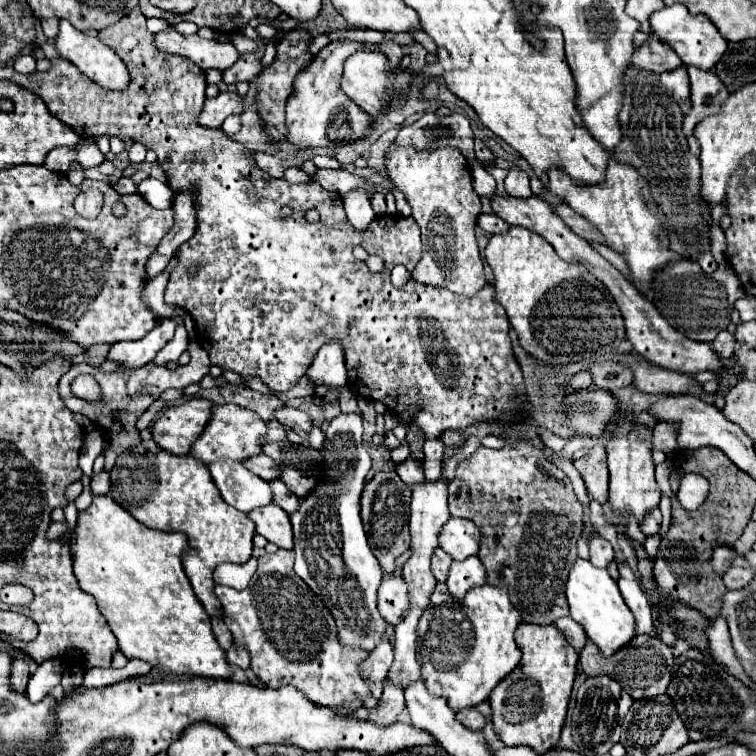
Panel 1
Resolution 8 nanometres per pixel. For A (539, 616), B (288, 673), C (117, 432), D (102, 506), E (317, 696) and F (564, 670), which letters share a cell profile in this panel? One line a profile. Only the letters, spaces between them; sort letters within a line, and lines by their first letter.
A
B E
C
D
F

